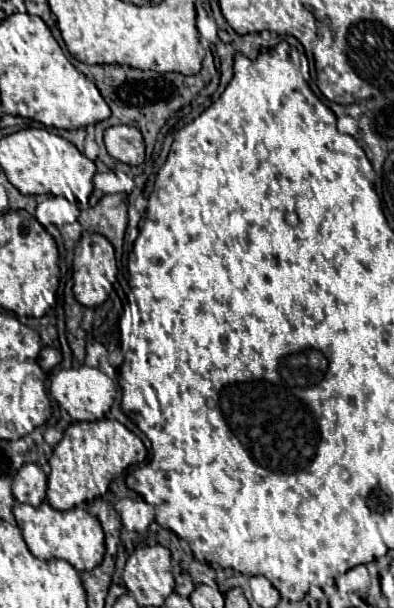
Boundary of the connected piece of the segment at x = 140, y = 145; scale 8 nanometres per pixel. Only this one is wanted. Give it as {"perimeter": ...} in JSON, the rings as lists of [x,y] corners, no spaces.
{"perimeter":[[[110,126],[104,132],[104,144],[112,158],[128,166],[144,162],[144,140],[134,126]]]}

